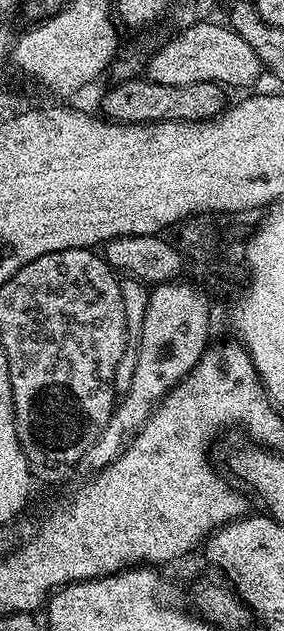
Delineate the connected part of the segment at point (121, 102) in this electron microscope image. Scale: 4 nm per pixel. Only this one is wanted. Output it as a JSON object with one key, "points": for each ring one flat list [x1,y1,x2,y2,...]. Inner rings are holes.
{"points":[[141,76,133,82,117,82,104,94,100,102,99,113,105,119,114,122,207,122,224,113,225,87,219,82,199,82,198,84,158,84,148,81,147,77]]}

